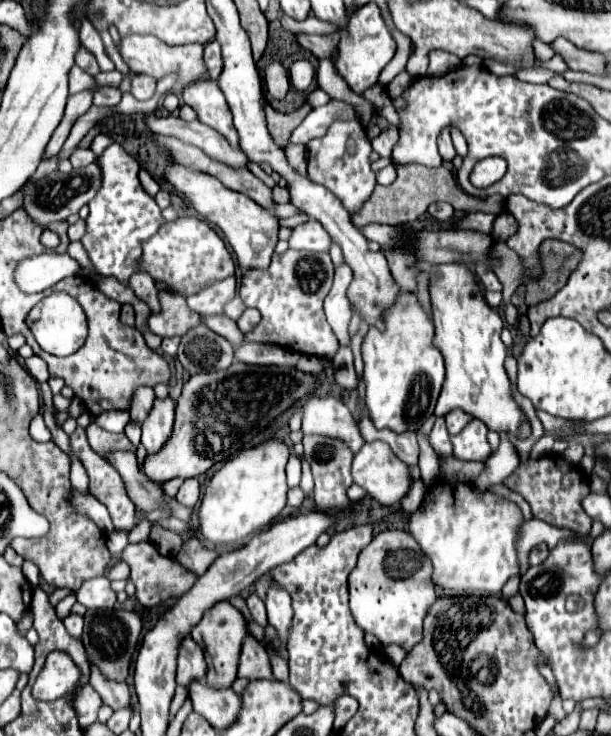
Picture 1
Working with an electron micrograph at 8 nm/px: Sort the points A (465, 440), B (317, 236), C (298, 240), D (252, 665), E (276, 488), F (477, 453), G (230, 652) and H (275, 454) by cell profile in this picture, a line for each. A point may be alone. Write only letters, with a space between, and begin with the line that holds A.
A F
B C
D
E H
G

